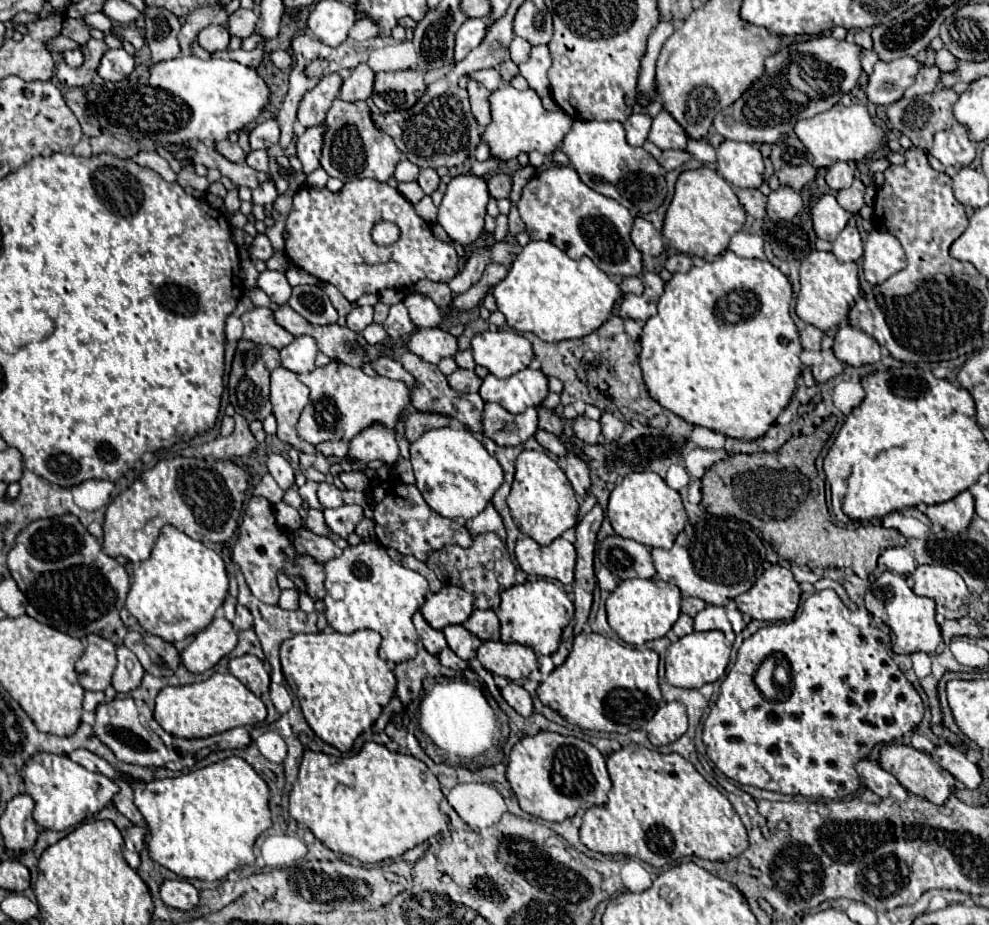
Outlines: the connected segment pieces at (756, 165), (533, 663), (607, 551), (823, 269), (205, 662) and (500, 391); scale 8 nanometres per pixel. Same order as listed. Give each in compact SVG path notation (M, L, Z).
M724 139L716 149L716 163L718 171L732 187L758 189L762 185L764 161L756 145Z
M484 641L478 649L478 661L486 671L508 681L520 681L524 677L530 677L530 673L538 669L536 653L530 647L518 643Z
M610 535L600 541L598 547L600 563L618 579L652 579L656 575L650 549L632 539L622 539L620 535Z
M812 251L800 265L800 285L802 289L796 299L796 315L820 331L836 329L842 321L846 321L850 303L855 303L860 296L858 265L840 263L828 251Z
M216 617L204 631L200 631L190 645L180 653L182 665L190 673L204 673L212 669L238 643L238 633L224 617Z
M522 369L506 379L498 379L488 375L482 381L480 397L484 401L492 401L502 405L510 413L524 413L530 405L536 407L548 393L548 379L542 371Z

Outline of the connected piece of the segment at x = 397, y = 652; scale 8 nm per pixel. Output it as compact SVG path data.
M360 543L346 547L342 555L324 563L326 569L326 619L338 633L352 633L358 629L372 629L382 635L380 657L384 661L402 663L416 657L418 633L412 615L424 605L428 581L412 571L394 563L380 543Z

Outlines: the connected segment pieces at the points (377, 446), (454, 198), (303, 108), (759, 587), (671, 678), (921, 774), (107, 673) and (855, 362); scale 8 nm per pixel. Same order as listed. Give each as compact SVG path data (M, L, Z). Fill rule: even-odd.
M374 425L364 429L360 435L356 435L350 441L350 449L346 455L346 461L382 461L382 463L396 463L400 457L396 437L392 429L386 429L382 425Z
M468 173L468 175L458 175L448 183L448 189L442 197L442 203L438 207L438 223L442 229L448 233L448 237L454 243L460 245L470 245L474 243L480 233L484 231L484 217L486 217L486 205L488 205L488 187L486 181Z
M328 73L320 79L320 83L310 89L304 99L300 101L298 107L298 121L304 127L314 127L320 125L332 105L332 101L336 99L336 95L340 93L340 85L342 85L342 77L340 73Z
M774 565L750 591L734 599L736 607L758 621L790 621L800 603L800 587L792 571Z
M694 631L668 647L666 681L674 687L684 687L684 689L700 689L704 683L714 683L724 675L726 665L730 661L730 651L732 651L732 645L726 641L724 633L720 631L696 633Z
M902 743L884 745L880 749L878 761L880 761L880 767L884 771L892 773L906 791L932 801L934 805L942 805L950 797L950 793L954 791L954 777L948 771L944 771L938 763L934 763L926 753L922 753L910 745L902 745Z
M86 637L86 651L76 661L76 675L86 691L104 691L110 685L116 667L116 647L100 637Z
M842 325L834 337L832 351L838 361L852 367L872 365L880 359L880 345L860 329Z

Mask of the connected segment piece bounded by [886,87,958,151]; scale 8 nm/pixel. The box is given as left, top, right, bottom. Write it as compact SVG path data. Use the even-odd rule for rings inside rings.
M936 87L932 93L918 95L918 97L912 97L912 99L900 99L894 105L890 105L886 109L888 121L896 131L900 131L900 135L906 135L914 143L914 147L918 147L922 151L930 151L934 135L940 129L950 129L952 127L952 123L954 123L952 105L956 103L956 99L958 99L958 95L952 89Z

